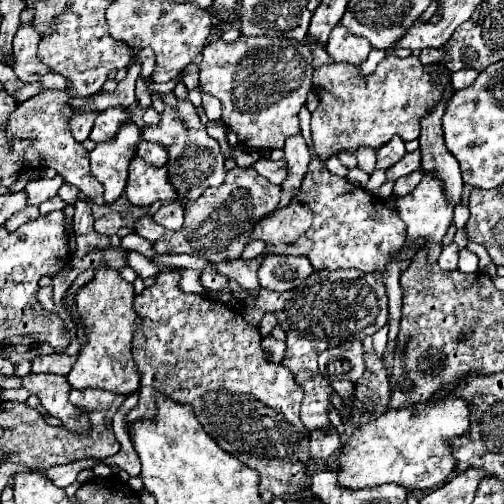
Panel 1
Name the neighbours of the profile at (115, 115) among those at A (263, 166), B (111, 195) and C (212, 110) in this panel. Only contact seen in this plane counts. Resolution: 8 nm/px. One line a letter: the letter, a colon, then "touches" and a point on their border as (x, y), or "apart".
A: apart
B: touches (115, 132)
C: apart

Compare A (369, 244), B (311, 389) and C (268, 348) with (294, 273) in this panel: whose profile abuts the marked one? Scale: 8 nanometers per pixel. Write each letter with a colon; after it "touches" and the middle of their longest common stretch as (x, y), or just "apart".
A: touches (293, 255)
B: touches (287, 290)
C: apart

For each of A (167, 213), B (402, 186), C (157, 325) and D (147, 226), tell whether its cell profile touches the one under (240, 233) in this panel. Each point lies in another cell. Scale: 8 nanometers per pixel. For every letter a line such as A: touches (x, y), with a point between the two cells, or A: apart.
A: touches (182, 221)
B: apart
C: apart
D: touches (160, 239)

